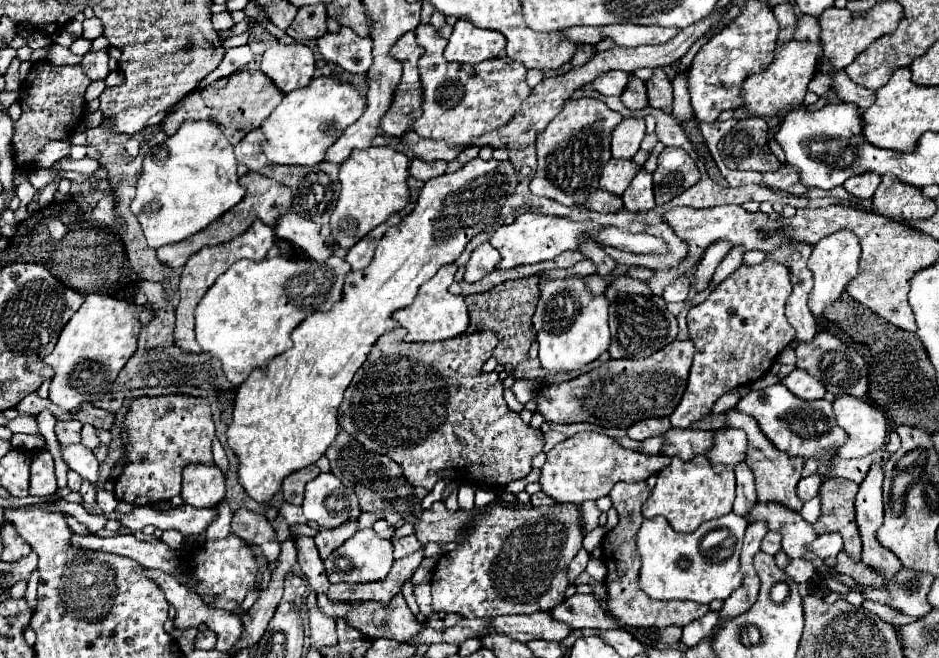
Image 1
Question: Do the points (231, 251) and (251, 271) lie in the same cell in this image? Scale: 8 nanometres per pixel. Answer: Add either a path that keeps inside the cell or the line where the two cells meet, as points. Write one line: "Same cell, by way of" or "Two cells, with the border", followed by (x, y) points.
Two cells, with the border (195, 328), (195, 311), (198, 304), (202, 301), (204, 294), (214, 285), (214, 282), (234, 262), (243, 259), (260, 261), (266, 258)

